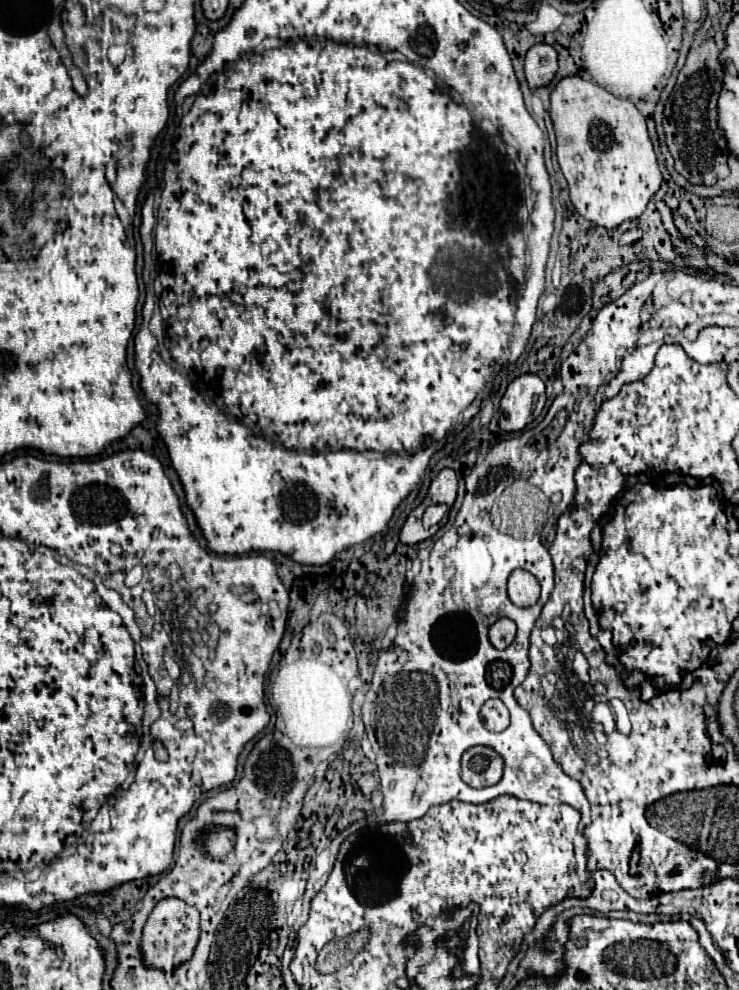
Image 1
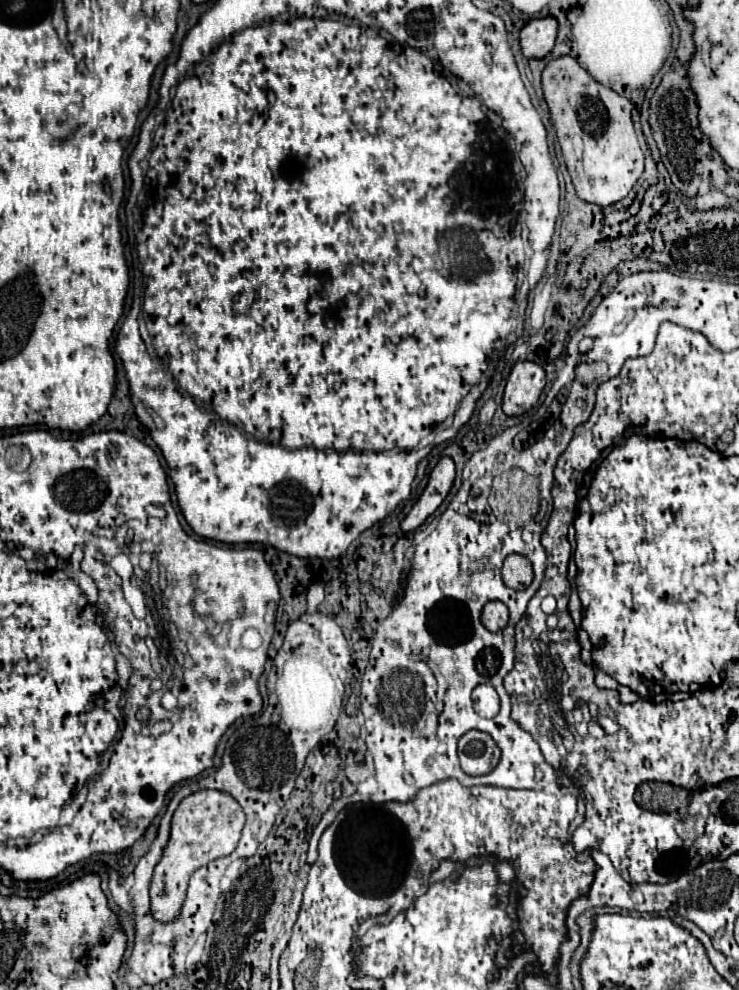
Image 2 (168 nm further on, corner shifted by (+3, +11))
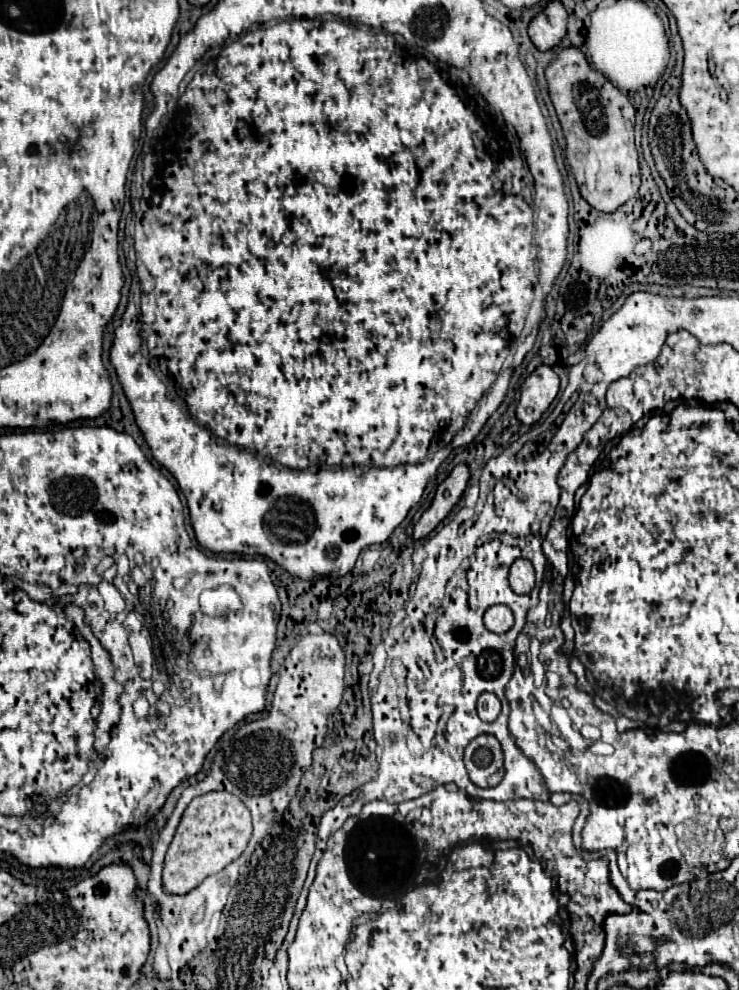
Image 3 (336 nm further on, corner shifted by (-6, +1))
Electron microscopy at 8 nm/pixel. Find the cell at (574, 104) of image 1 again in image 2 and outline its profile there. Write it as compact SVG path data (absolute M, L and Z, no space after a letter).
M560 56L552 60L544 72L542 72L542 88L544 98L550 108L552 124L556 126L556 134L562 140L582 140L580 150L572 150L572 154L566 158L568 174L572 178L572 184L576 188L576 194L580 200L596 204L596 206L612 206L628 196L628 192L634 188L638 178L644 174L644 154L640 150L634 126L632 126L632 102L620 94L616 94L612 88L602 86L596 82L572 56Z

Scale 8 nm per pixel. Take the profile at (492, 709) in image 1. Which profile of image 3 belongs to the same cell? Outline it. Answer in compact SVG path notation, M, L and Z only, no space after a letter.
M483 692L477 698L477 714L479 714L481 720L493 722L499 716L499 710L501 710L501 702L499 702L499 698L495 694Z

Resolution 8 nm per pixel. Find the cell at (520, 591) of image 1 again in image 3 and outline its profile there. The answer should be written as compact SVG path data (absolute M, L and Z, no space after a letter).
M515 560L509 570L509 584L515 594L529 594L535 586L535 572L529 560Z

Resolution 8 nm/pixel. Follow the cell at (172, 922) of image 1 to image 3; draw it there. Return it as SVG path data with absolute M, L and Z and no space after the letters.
M209 792L197 796L185 810L175 838L165 856L163 886L171 894L187 894L207 876L223 870L241 856L251 838L251 814L243 802L229 792Z

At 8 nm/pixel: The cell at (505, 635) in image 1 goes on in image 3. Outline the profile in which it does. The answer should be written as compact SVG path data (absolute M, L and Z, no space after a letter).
M497 604L497 606L487 608L487 612L483 616L483 622L485 622L487 630L491 630L495 634L501 634L501 632L507 632L513 626L513 614L507 606Z

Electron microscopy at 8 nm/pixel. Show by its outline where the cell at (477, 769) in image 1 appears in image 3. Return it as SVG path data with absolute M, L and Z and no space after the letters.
M481 734L465 748L465 768L475 786L497 786L505 774L503 750L495 736Z

